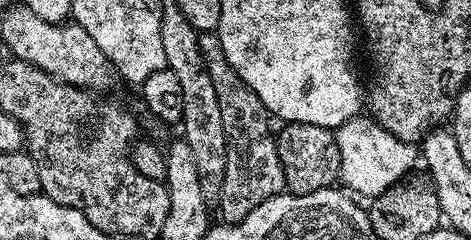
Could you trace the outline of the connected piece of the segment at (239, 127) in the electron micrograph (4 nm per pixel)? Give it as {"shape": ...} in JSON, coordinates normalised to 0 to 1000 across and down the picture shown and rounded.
{"shape":[[[461,133],[423,138],[420,175],[442,313],[450,313],[450,363],[459,363],[459,413],[467,429],[467,479],[476,496],[480,692],[467,825],[469,917],[495,929],[518,913],[518,896],[552,863],[552,846],[601,800],[607,788],[607,733],[599,708],[590,596],[577,538],[573,554],[577,488],[567,471],[561,429],[552,429],[544,379],[527,367],[518,329],[501,313],[493,263],[484,263],[484,229],[476,229],[476,196],[467,196]]]}

